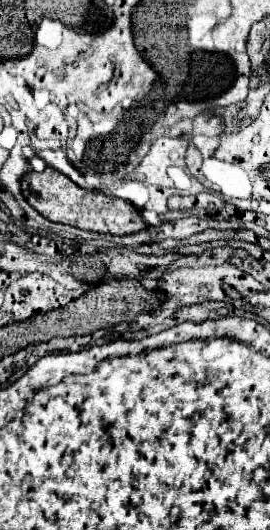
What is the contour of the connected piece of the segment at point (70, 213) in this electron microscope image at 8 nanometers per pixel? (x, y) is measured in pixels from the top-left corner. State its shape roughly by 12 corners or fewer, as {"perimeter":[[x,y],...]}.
{"perimeter":[[45,168],[21,178],[47,220],[99,234],[147,228],[135,206]]}

